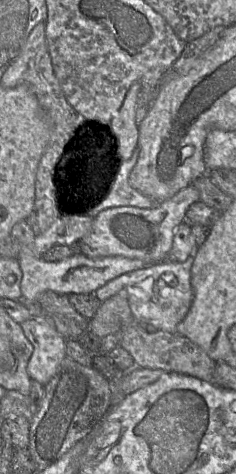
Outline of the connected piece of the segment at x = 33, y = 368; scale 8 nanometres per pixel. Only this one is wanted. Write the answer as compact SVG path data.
M37 318L29 319L20 325L33 345L27 372L31 379L46 385L67 356L67 340L51 324Z

